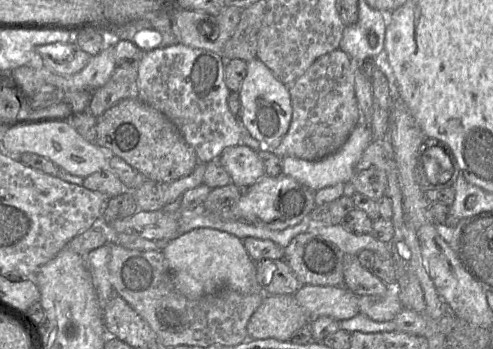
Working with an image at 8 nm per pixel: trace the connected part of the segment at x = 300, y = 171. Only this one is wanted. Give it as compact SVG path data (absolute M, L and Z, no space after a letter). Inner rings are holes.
M360 118L359 123L355 126L343 146L335 153L323 159L308 161L295 157L281 157L283 158L282 174L294 178L315 191L336 185L338 183L346 184L350 181L355 166L371 142L372 126L370 123L362 122Z

